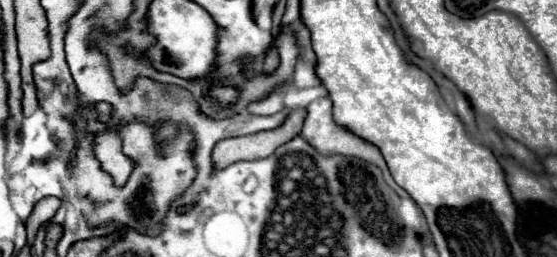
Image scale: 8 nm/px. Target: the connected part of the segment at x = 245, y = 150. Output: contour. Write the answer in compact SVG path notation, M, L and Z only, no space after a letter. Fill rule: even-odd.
M295 109L279 129L219 141L213 149L215 167L223 169L235 161L251 161L251 159L269 157L279 145L287 143L297 133L301 133L305 117L307 117L307 109Z

